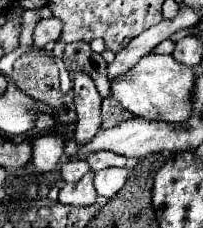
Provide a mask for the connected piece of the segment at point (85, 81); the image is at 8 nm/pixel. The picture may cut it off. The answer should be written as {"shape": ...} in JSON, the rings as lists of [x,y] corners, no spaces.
{"shape":[[[75,73],[73,77],[73,103],[77,109],[75,141],[87,143],[101,127],[101,95],[87,73]]]}

